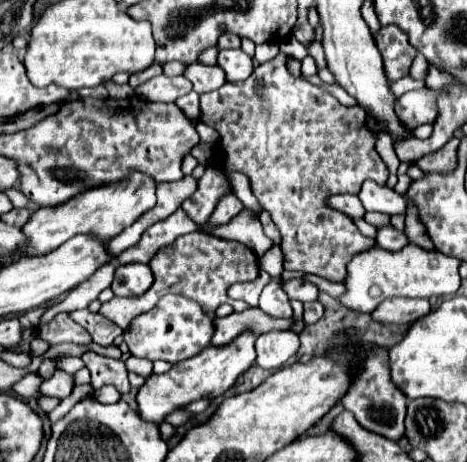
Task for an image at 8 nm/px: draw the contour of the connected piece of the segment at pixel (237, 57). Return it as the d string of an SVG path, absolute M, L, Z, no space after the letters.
M240 48L238 50L220 50L218 66L226 72L228 82L242 82L254 70L252 58L246 52L242 52Z

